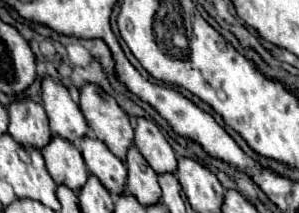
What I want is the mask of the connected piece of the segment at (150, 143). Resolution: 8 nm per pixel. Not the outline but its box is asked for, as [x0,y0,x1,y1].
[135,117,177,173]

